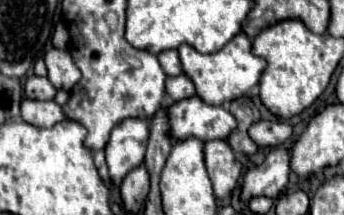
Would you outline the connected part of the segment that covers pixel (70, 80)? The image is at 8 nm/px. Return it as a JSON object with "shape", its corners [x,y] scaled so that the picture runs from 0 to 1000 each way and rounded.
{"shape":[[[183,228],[137,237],[131,293],[137,293],[137,367],[154,386],[160,414],[206,423],[212,395],[235,367],[235,330],[218,312],[206,256]]]}

